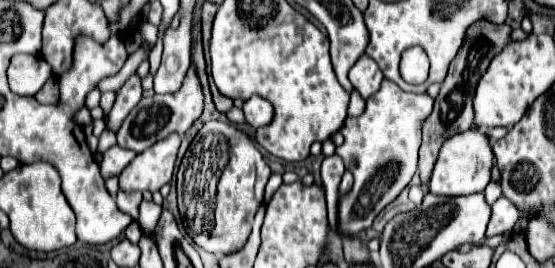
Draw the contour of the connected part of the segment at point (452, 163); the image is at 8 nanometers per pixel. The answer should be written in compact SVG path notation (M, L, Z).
M471 126L465 132L455 134L453 138L447 138L441 146L429 190L433 194L441 196L465 196L483 192L485 186L491 182L491 168L495 166L495 156L491 150L491 140L485 132L481 132L477 126Z

